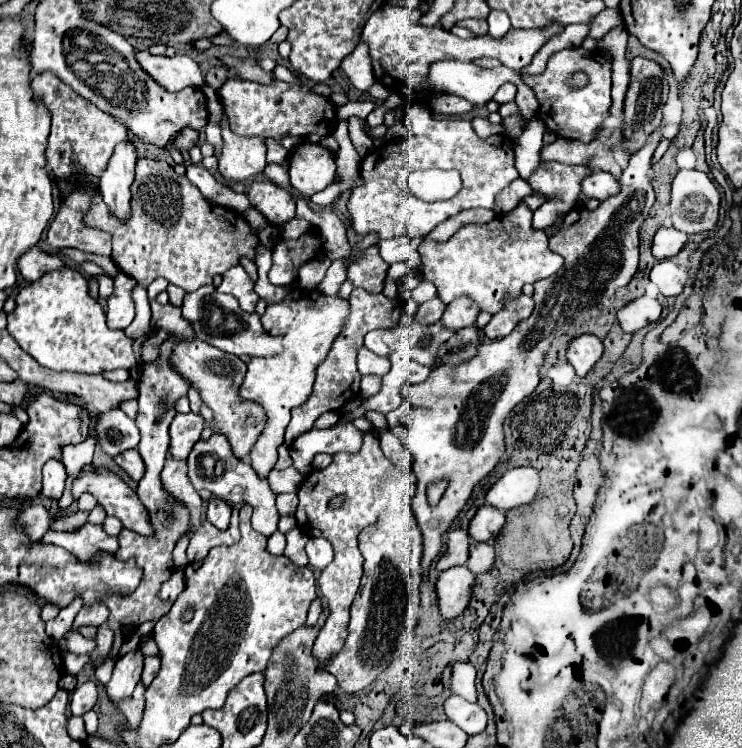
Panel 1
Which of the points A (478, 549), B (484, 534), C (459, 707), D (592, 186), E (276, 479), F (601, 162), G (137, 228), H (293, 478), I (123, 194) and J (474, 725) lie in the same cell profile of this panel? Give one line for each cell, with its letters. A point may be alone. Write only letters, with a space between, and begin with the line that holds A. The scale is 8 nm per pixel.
A
B
C J
D
E H
F
G
I

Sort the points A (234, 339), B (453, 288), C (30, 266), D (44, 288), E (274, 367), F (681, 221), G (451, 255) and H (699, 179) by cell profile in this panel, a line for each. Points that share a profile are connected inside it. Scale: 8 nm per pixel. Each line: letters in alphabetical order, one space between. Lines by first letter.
A
B G
C
D
E
F H

